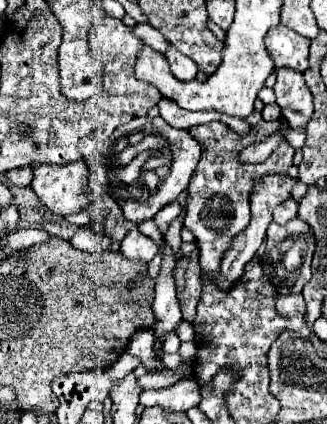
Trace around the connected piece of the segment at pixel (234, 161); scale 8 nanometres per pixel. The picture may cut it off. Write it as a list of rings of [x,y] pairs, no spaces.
[[[279,120],[275,122],[259,122],[253,126],[247,134],[239,136],[223,122],[209,122],[207,126],[195,126],[195,130],[189,130],[193,138],[203,146],[201,160],[197,164],[195,174],[189,182],[189,196],[187,196],[187,208],[185,208],[185,228],[193,232],[193,236],[199,242],[199,266],[203,276],[215,276],[219,274],[221,258],[231,246],[231,240],[241,234],[249,226],[249,192],[251,186],[267,172],[287,172],[287,168],[293,164],[293,148],[287,140],[281,140],[281,144],[273,150],[273,154],[263,164],[241,164],[239,152],[251,144],[257,144],[269,136],[273,136],[279,130]]]

